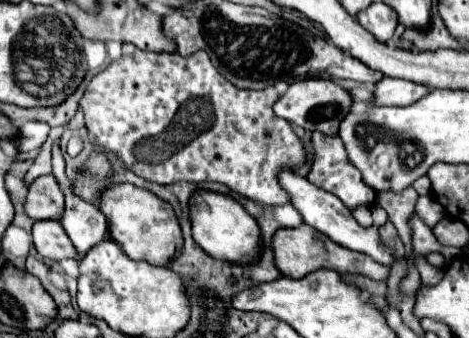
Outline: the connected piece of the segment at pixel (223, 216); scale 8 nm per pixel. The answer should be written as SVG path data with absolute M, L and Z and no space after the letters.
M196 190L190 200L190 220L192 220L192 236L206 254L218 260L230 260L230 264L258 262L262 248L260 226L232 196Z

